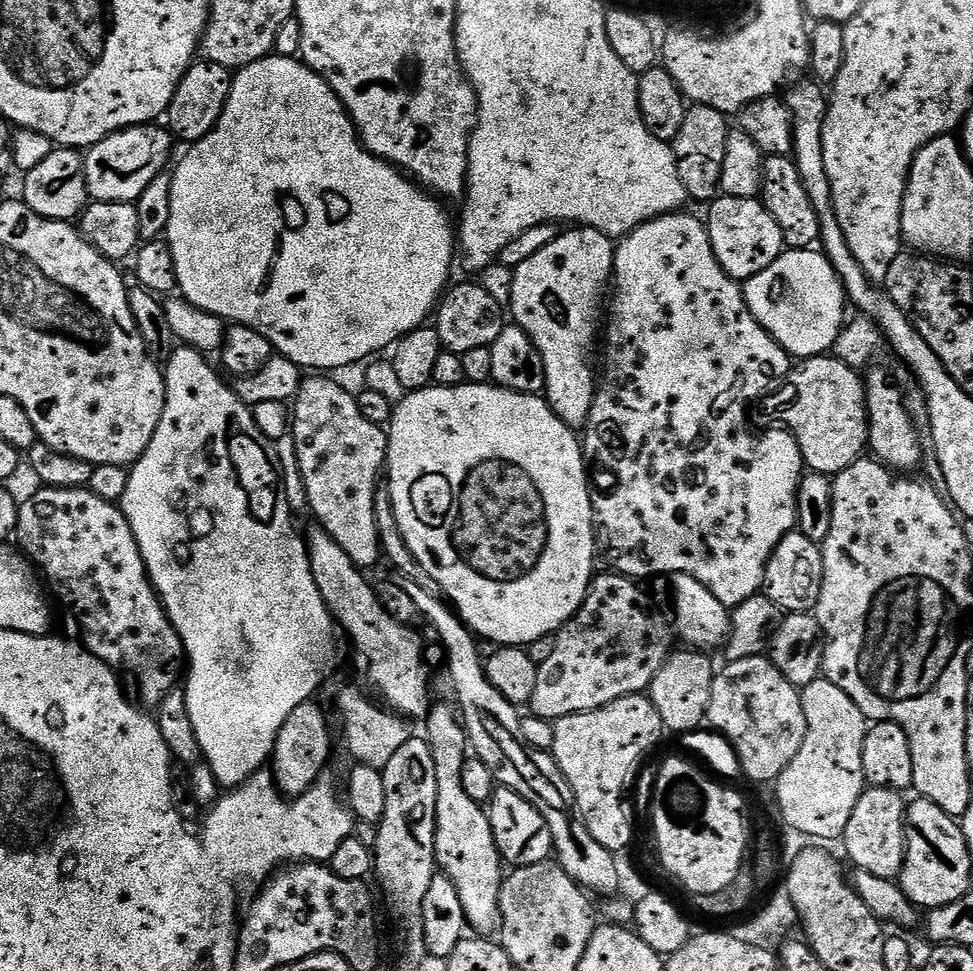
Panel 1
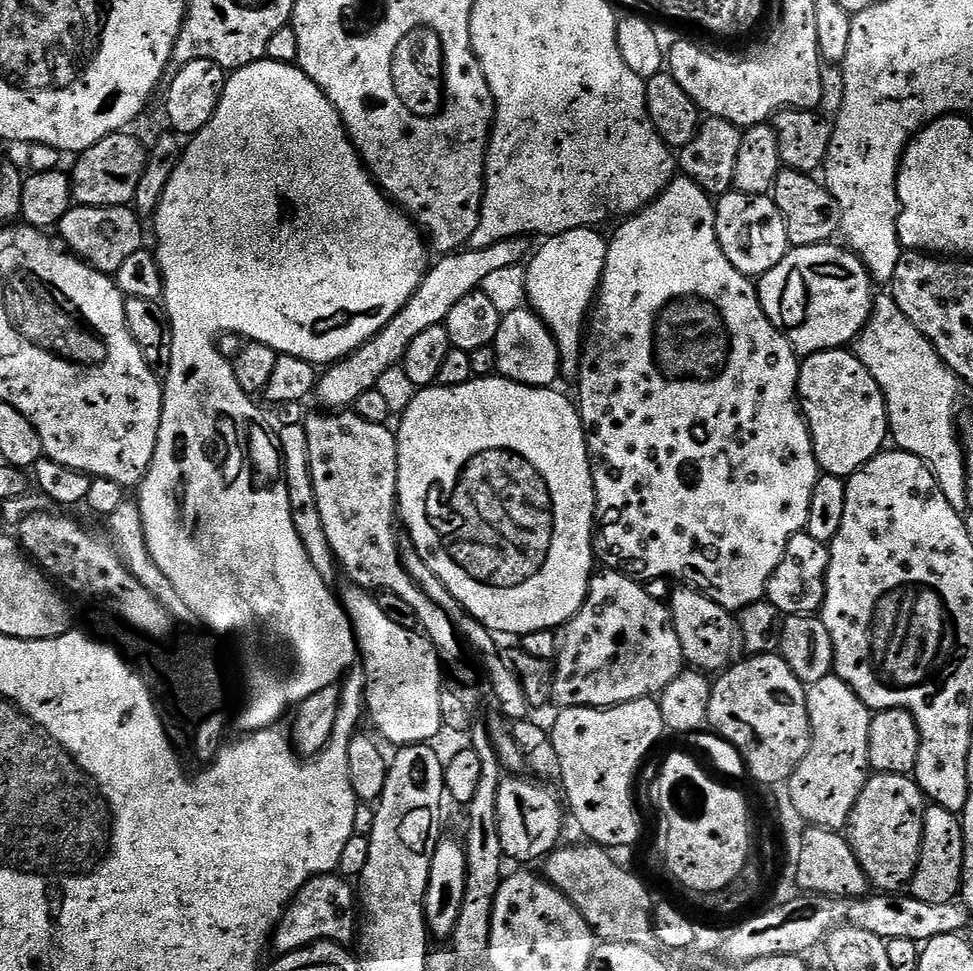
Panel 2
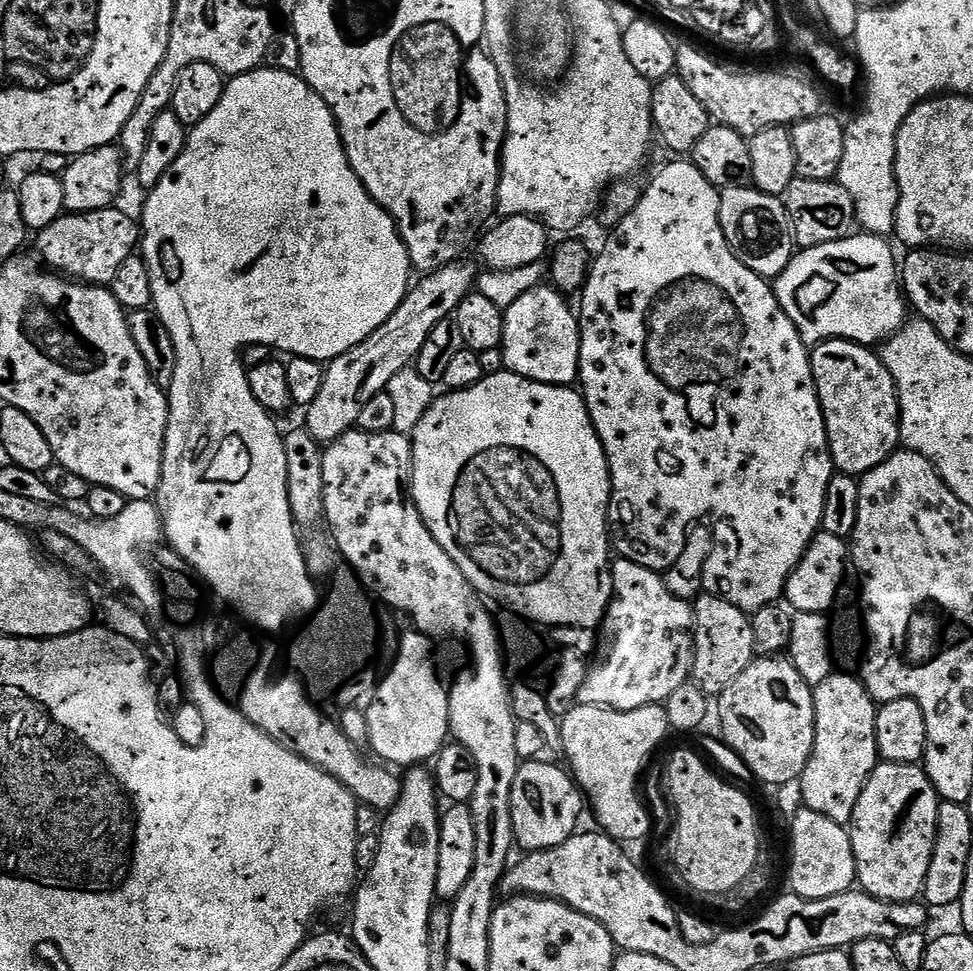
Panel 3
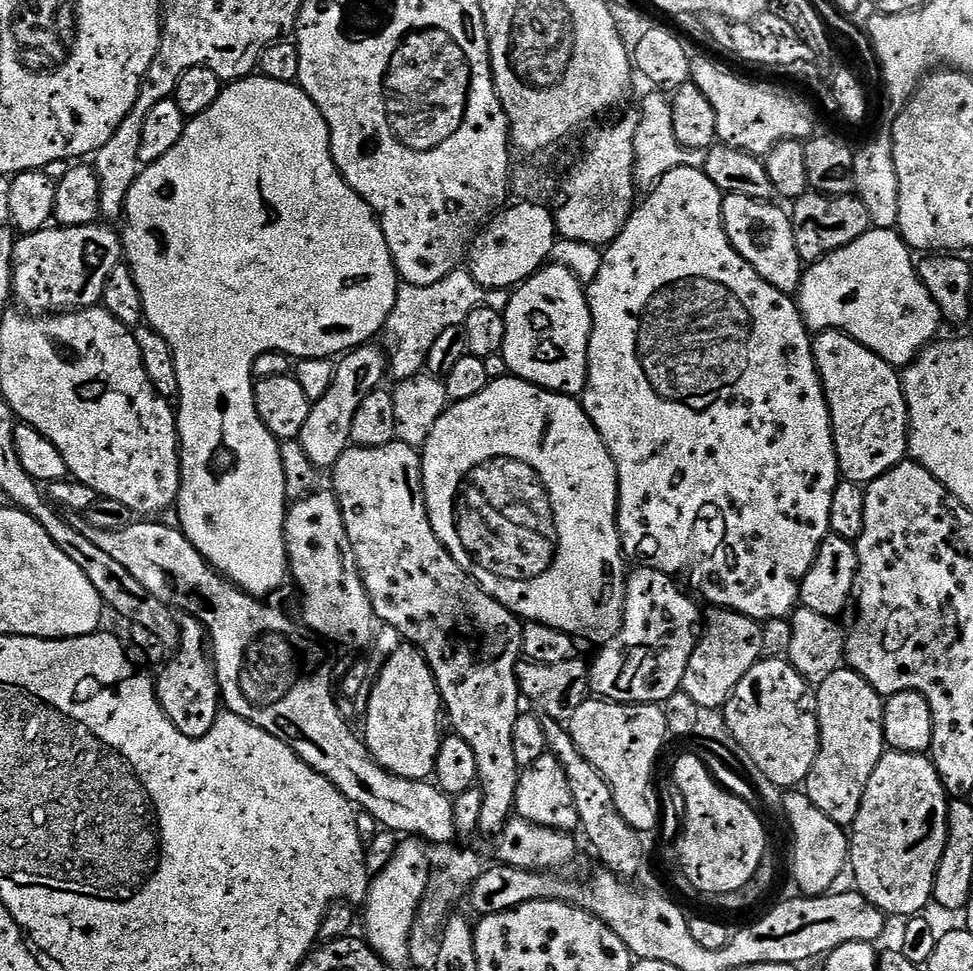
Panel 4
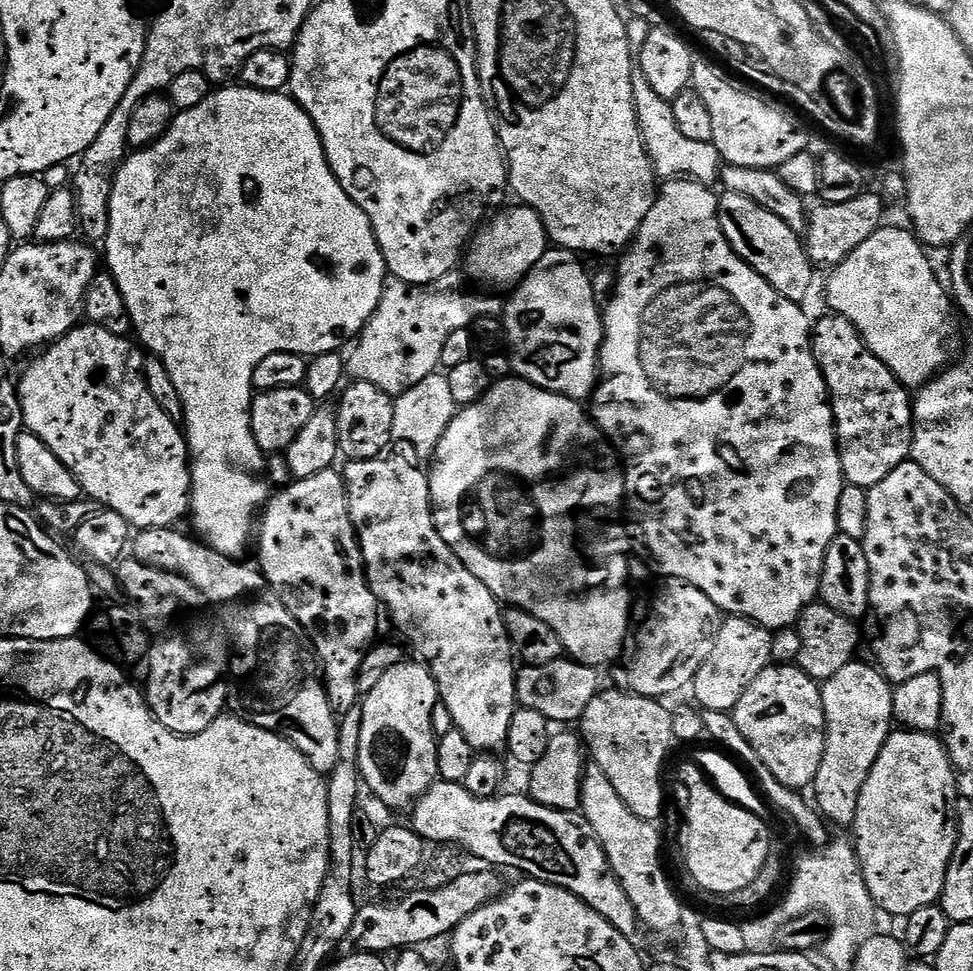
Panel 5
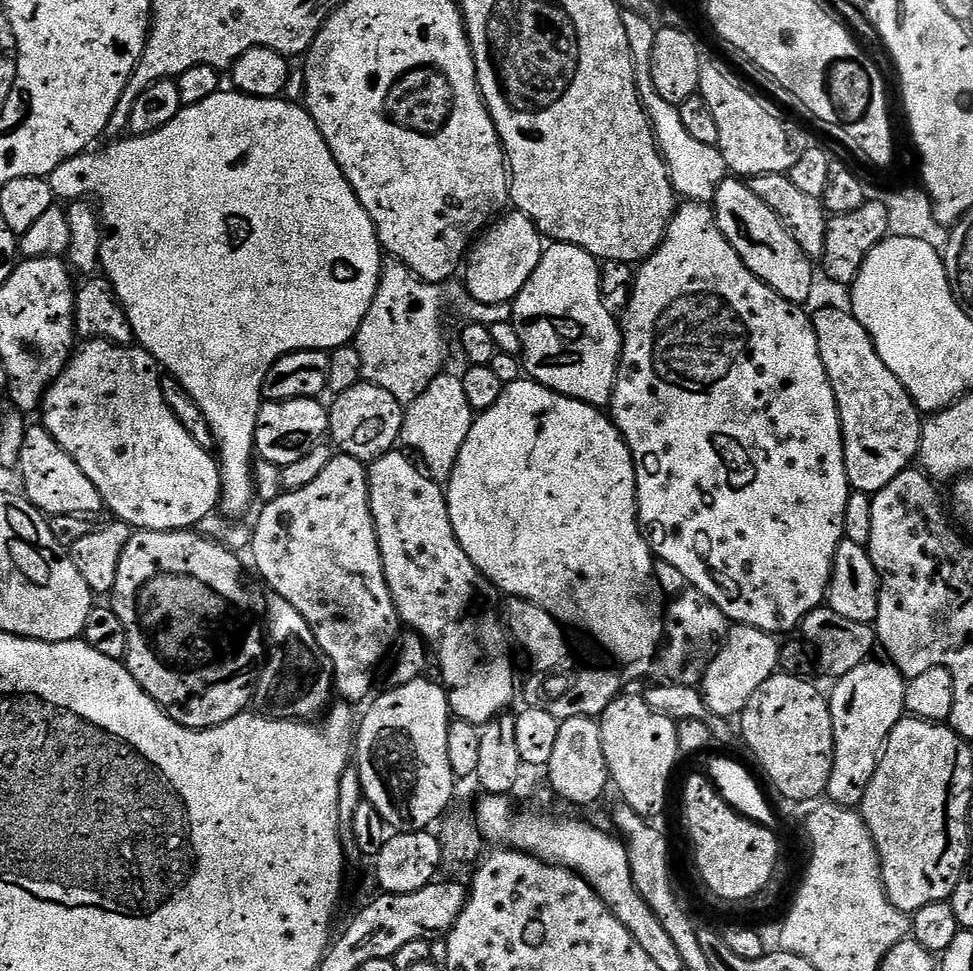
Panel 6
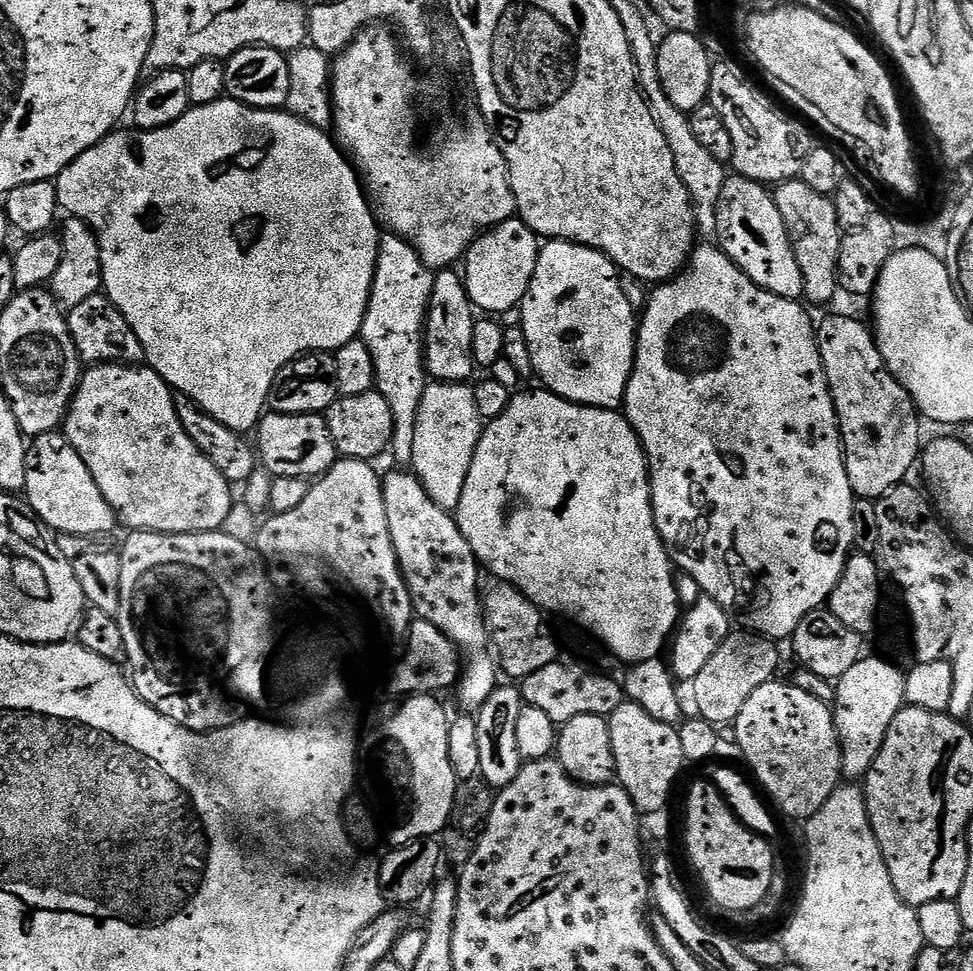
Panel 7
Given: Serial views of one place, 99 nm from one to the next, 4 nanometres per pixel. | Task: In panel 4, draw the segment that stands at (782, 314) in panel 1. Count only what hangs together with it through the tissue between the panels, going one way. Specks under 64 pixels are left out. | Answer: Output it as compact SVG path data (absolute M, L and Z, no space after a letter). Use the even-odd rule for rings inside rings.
M873 227L862 238L834 250L803 269L798 289L800 313L813 333L845 332L878 358L903 370L937 339L942 317L930 290L916 273L913 249L891 228Z

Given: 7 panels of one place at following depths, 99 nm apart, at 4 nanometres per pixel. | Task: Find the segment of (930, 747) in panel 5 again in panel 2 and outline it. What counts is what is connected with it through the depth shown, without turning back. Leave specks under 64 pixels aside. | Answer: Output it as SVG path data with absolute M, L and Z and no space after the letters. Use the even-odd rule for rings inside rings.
M889 772L869 775L858 802L854 802L854 810L846 825L846 839L873 889L884 894L896 894L911 885L912 876L920 861L925 811L925 794L911 775L899 776Z

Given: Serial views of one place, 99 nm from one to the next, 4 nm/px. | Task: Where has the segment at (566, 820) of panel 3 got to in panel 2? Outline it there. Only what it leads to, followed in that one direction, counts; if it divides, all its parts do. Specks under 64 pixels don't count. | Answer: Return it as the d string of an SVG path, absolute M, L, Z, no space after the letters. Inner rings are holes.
M508 774L500 781L498 816L504 855L509 861L540 862L561 843L560 831L564 828L566 808L561 797L557 793L556 797L546 785L520 775L524 774Z

